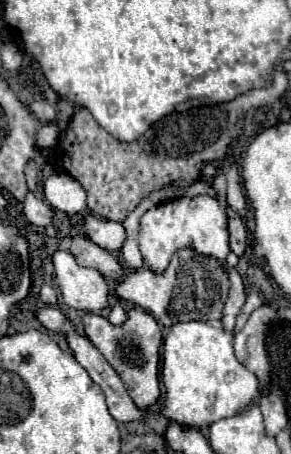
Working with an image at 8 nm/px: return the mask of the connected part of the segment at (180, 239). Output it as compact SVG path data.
M194 196L194 198L176 198L164 204L158 204L144 212L140 218L140 234L138 246L144 258L144 264L162 274L168 266L170 258L176 254L178 248L194 248L202 256L212 256L226 268L226 256L230 252L228 246L228 218L224 206L218 198L212 196Z

